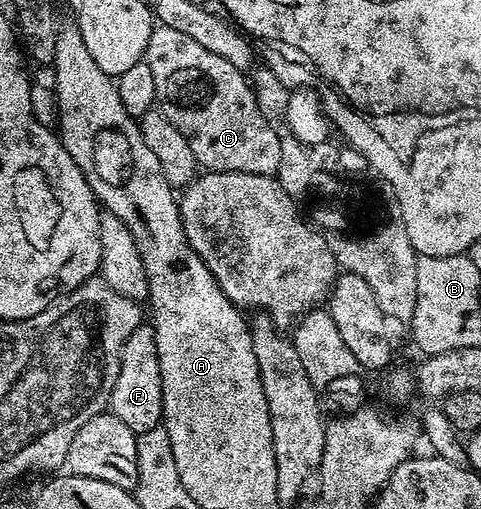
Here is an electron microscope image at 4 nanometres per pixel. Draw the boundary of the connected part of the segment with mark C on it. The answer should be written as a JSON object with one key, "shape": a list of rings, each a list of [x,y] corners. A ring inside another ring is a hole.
{"shape":[[[164,27],[154,28],[144,61],[155,75],[156,104],[163,116],[191,143],[191,151],[202,170],[214,173],[250,173],[274,176],[281,162],[279,135],[267,123],[263,111],[259,111],[256,92],[246,74],[237,70],[224,58],[207,51],[182,31]]]}

